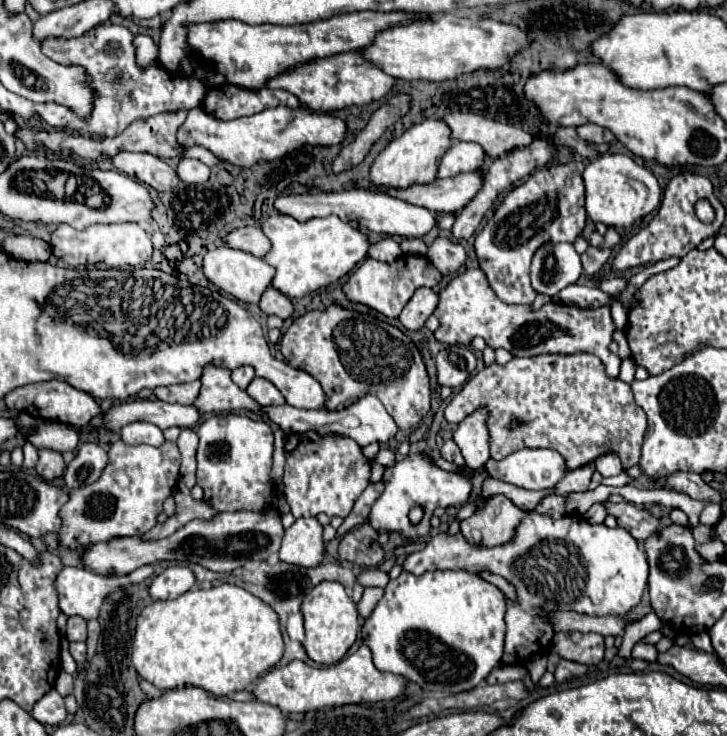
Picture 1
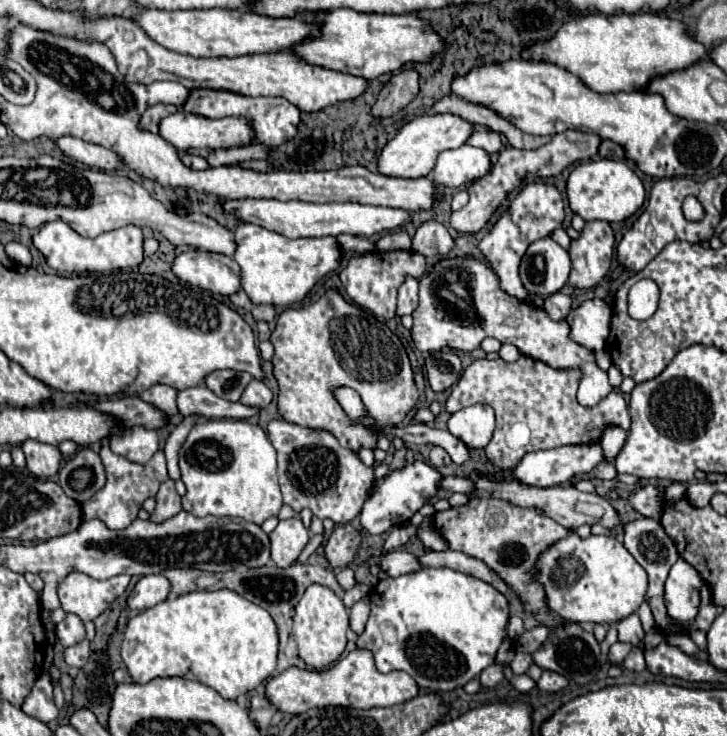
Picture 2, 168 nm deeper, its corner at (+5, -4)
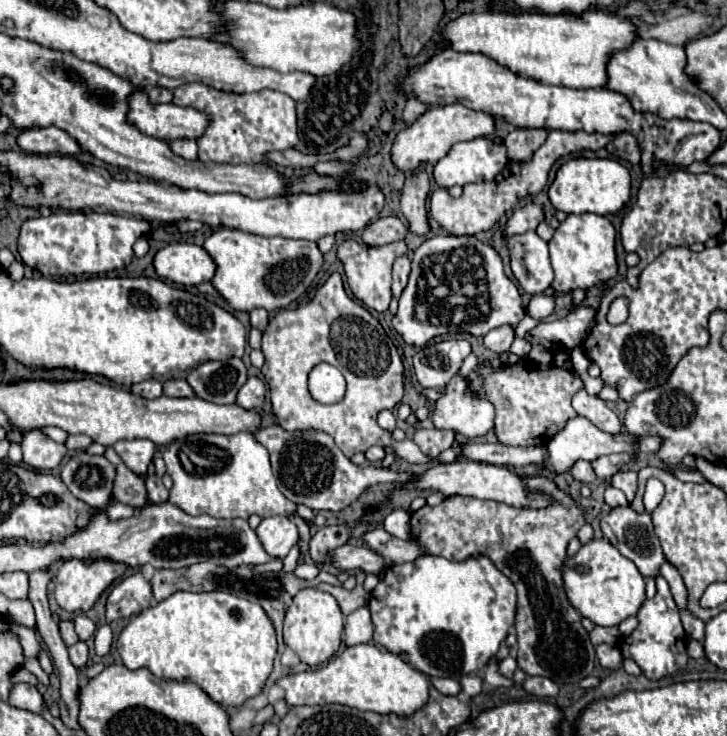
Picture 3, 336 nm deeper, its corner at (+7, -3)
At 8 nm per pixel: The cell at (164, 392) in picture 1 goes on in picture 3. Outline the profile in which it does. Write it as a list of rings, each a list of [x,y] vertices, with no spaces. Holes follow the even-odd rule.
[[[146,380],[146,382],[134,384],[132,392],[140,394],[142,398],[160,398],[164,394],[162,392],[162,382],[158,382],[158,380]]]

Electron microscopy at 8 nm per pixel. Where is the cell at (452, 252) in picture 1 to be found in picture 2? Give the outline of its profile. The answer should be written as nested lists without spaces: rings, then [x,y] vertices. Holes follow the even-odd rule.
[[[424,221],[412,237],[412,249],[424,257],[444,257],[452,247],[454,239],[438,221]]]

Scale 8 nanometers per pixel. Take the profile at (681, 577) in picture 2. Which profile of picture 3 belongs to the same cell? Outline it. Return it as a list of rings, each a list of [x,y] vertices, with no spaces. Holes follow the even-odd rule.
[[[658,576],[656,578],[656,596],[652,600],[646,600],[642,604],[642,608],[638,610],[638,628],[620,640],[620,650],[624,654],[624,658],[632,658],[636,660],[636,664],[642,668],[642,672],[650,678],[650,680],[660,680],[666,674],[674,674],[686,668],[686,634],[680,622],[680,614],[676,608],[676,602],[670,594],[670,586],[668,582]]]

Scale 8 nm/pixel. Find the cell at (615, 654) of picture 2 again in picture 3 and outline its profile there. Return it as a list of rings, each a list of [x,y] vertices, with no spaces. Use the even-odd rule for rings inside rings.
[[[600,644],[596,646],[596,656],[602,664],[602,668],[610,668],[610,670],[616,670],[622,666],[624,658],[622,658],[622,652],[616,644]]]

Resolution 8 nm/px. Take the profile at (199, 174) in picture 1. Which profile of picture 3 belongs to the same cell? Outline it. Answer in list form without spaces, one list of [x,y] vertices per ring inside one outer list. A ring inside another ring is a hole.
[[[174,140],[170,142],[170,148],[174,154],[186,158],[186,160],[196,160],[198,158],[198,144],[196,140]]]

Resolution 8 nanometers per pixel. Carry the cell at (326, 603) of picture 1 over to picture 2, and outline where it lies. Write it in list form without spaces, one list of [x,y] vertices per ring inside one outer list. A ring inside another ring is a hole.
[[[310,585],[302,599],[294,609],[294,623],[290,637],[298,645],[298,655],[306,665],[314,669],[330,667],[346,647],[346,631],[348,631],[348,609],[336,597],[336,593],[322,585]]]

